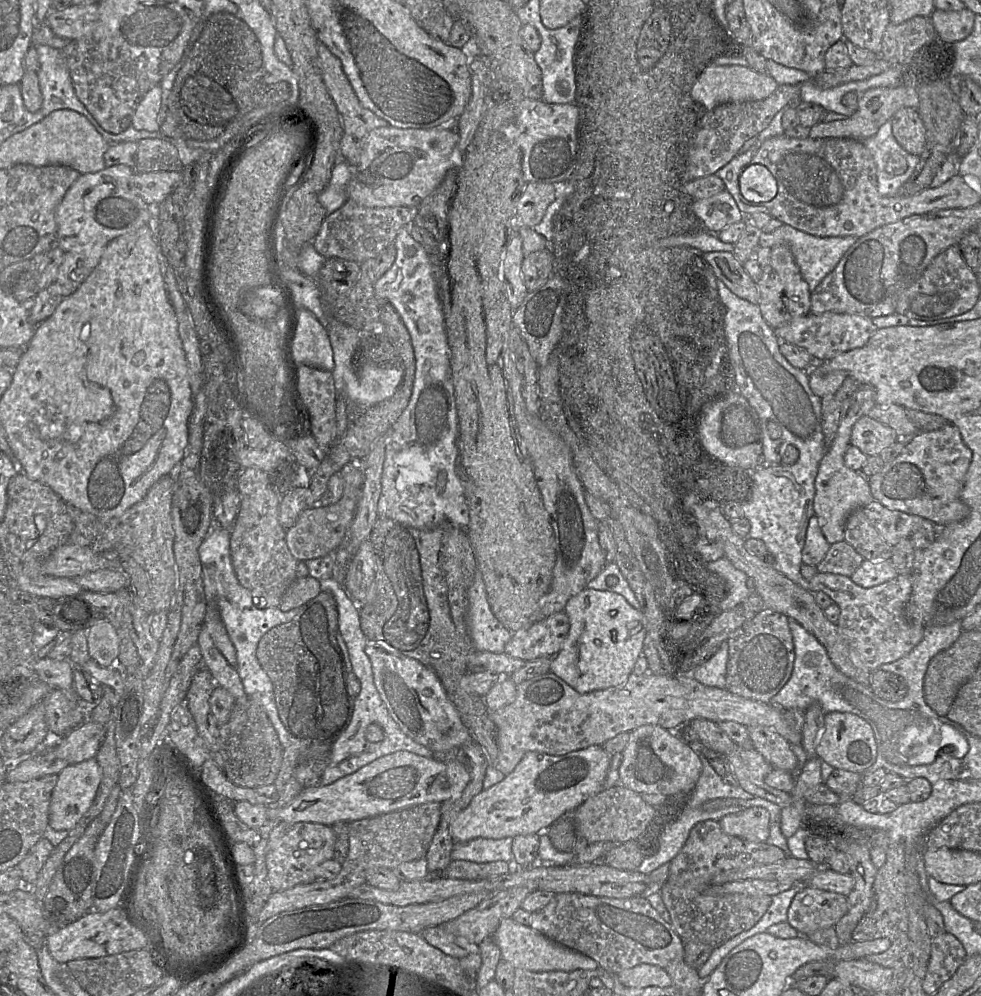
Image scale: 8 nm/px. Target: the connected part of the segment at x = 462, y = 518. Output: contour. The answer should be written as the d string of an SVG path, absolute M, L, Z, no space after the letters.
M408 228L400 229L393 244L396 248L395 261L374 283L374 290L380 301L387 301L394 307L410 334L415 354L415 377L408 405L388 431L378 514L379 517L386 517L413 528L453 524L466 529L470 518L462 472L459 471L458 415L450 365L450 348L443 307L433 273L433 260L412 238Z

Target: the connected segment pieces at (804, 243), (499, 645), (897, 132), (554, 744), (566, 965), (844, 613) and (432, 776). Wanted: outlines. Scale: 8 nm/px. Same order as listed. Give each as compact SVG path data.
M783 224L772 232L763 232L759 244L765 248L774 245L787 245L800 269L800 272L808 284L811 293L815 291L820 282L836 267L845 252L856 242L854 236L820 237L800 231L789 225Z
M477 568L468 590L466 622L477 652L504 653L505 645L513 633L493 614L482 573Z
M900 108L889 121L898 144L908 153L921 156L926 146L926 132L918 109Z
M548 672L517 684L515 701L489 712L489 718L498 729L499 755L494 767L505 776L515 769L527 752L565 755L592 745L602 746L620 733L630 733L648 724L677 730L694 719L715 723L733 721L746 727L771 728L792 745L799 745L802 741L802 733L791 729L779 708L735 695L727 689L706 686L691 675L632 673L620 686L580 694Z
M505 918L501 921L493 938L501 950L502 959L510 962L515 968L534 972L555 970L569 972L577 969L596 970L600 967L598 962L591 957L556 943L538 930L519 924L512 918Z
M818 572L808 580L808 591L824 592L838 605L840 614L836 625L853 653L856 664L869 671L904 657L924 636L925 626L909 622L904 614L912 592L909 575L898 574L882 584L863 588L848 576Z
M397 751L382 756L329 785L305 789L282 808L236 801L234 812L243 823L253 829L259 829L265 823L279 821L311 822L332 827L339 821L353 822L424 803L442 803L458 798L469 782L469 770L456 759L435 760L407 751Z

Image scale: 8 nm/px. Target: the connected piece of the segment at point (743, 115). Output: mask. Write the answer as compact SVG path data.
M779 85L766 99L727 102L708 110L689 152L687 180L715 174L738 154L746 141L766 129L778 112L787 106L796 109L797 103L801 102L800 93L800 85Z

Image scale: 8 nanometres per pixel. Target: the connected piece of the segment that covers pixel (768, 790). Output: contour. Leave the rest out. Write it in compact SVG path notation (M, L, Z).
M737 746L733 752L726 756L726 758L732 768L738 785L745 791L755 797L764 798L773 802L780 807L785 807L791 804L792 796L790 793L772 788L765 783L765 777L774 767L755 749L745 749Z

